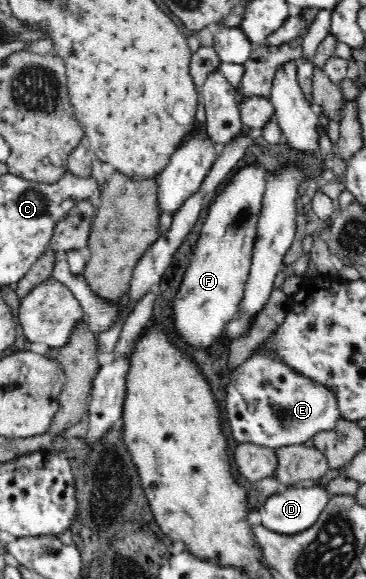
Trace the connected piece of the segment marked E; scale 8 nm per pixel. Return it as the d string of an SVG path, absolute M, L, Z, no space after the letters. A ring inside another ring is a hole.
M255 350L230 372L226 409L235 444L257 444L279 449L304 444L316 433L333 429L341 419L335 394L303 377L272 353Z

